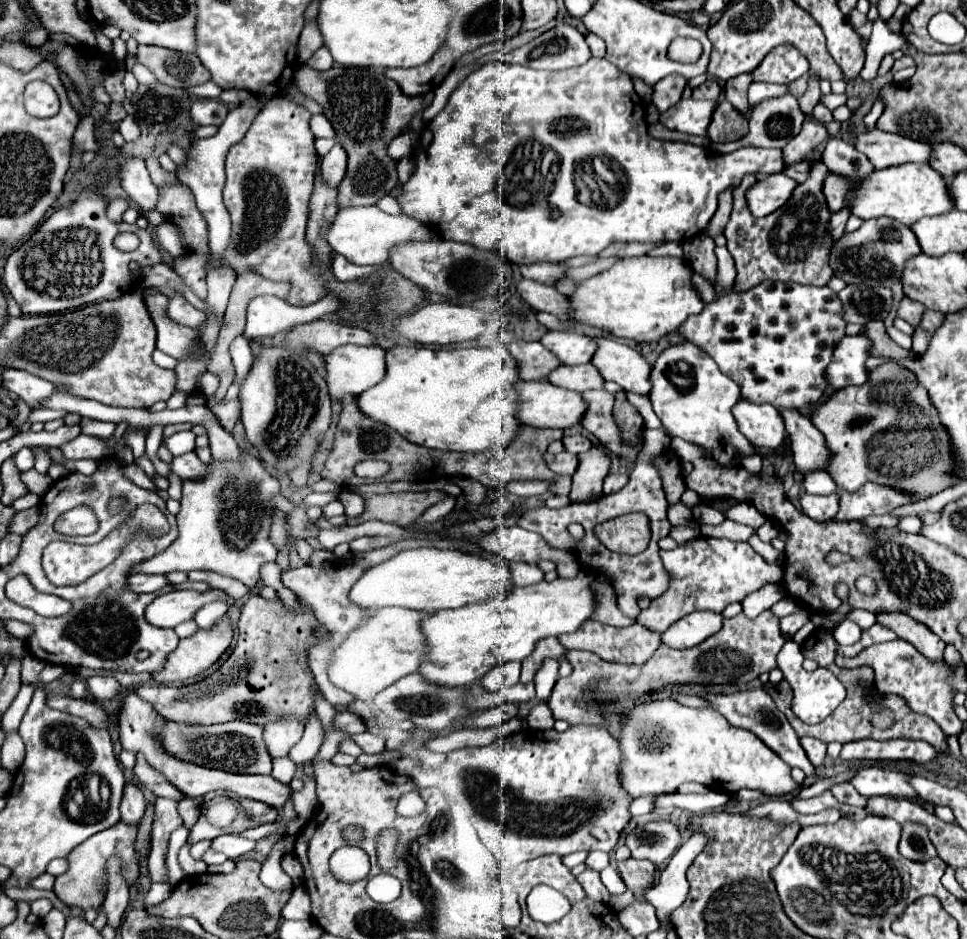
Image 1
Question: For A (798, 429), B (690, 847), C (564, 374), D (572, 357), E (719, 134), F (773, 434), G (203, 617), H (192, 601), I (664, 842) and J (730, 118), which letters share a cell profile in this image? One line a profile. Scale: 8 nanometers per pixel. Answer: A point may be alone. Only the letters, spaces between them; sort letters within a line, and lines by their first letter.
A
B
C
D
E J
F
G
H
I

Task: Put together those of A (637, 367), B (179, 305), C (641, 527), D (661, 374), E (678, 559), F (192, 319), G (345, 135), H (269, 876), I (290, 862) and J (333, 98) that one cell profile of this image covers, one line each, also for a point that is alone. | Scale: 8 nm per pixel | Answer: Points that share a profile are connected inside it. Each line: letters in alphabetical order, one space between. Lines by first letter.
A
B F
C
D
E
G J
H
I

